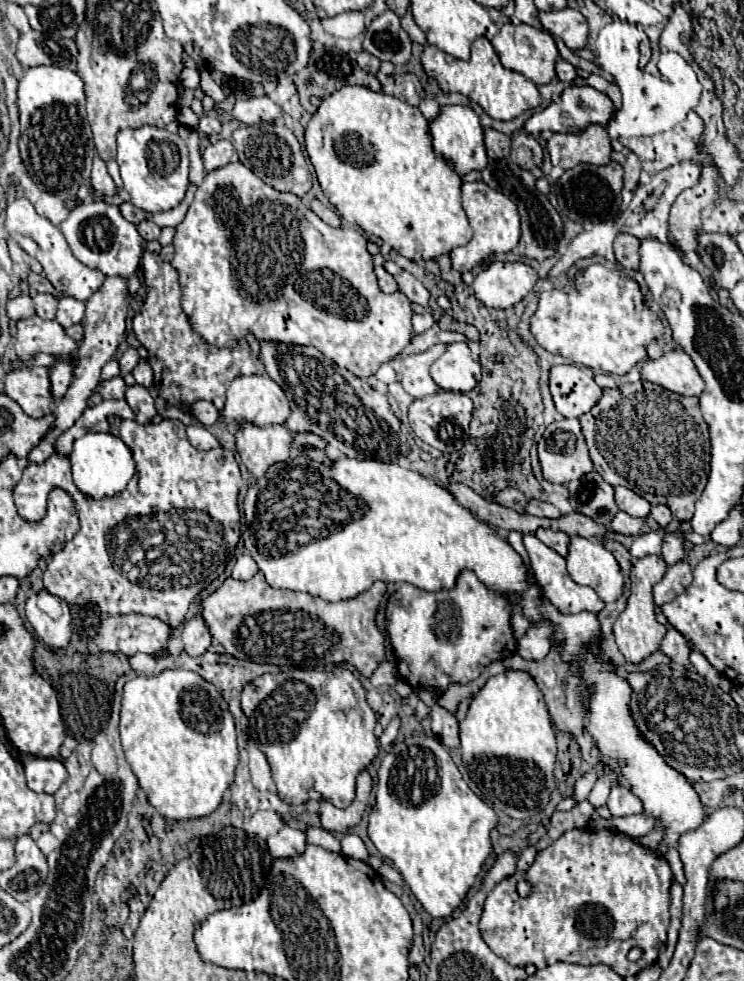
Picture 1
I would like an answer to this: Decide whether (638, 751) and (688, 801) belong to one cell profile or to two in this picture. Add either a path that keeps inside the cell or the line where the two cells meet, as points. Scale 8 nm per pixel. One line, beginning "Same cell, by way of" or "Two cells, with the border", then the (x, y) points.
Same cell, by way of (660, 781)

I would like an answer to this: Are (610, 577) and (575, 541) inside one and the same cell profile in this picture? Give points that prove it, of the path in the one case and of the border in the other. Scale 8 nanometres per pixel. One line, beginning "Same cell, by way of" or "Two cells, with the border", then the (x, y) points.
Same cell, by way of (604, 572)

